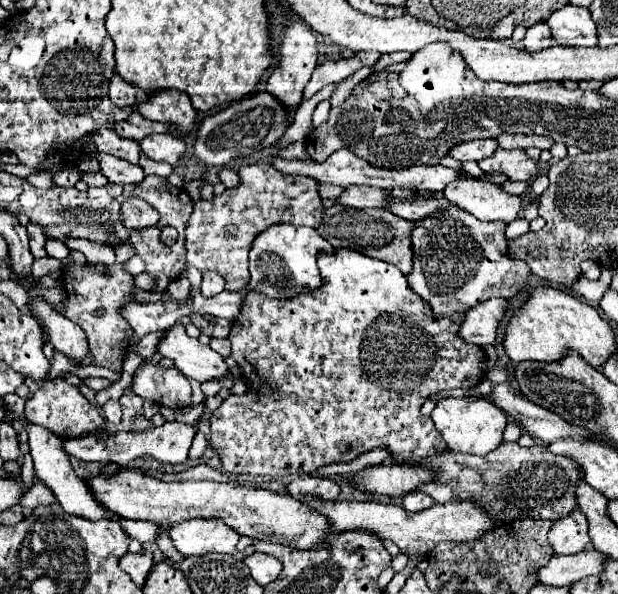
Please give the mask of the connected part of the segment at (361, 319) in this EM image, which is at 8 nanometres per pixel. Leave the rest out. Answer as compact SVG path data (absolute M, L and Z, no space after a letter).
M341 249L341 251L335 251L335 255L319 253L317 261L319 261L321 277L323 277L321 291L303 293L303 295L297 295L295 299L289 299L289 301L287 299L285 301L269 299L263 293L249 291L249 295L245 297L245 301L241 305L239 317L231 325L231 333L229 333L229 341L233 345L231 357L237 361L243 377L249 381L249 391L243 395L231 395L229 399L225 399L223 405L219 409L215 409L213 417L211 417L209 441L211 441L211 447L219 453L225 473L289 477L293 473L299 473L299 469L309 473L309 471L315 471L317 467L323 467L323 465L349 463L355 457L359 457L361 453L367 453L371 449L387 449L395 463L423 461L435 453L447 451L447 447L441 439L441 433L433 427L433 421L419 413L421 405L431 395L437 395L443 389L471 389L485 379L485 371L479 369L479 365L485 359L485 351L481 347L473 347L473 345L465 343L465 339L459 337L459 327L463 323L465 315L451 315L451 321L449 321L449 317L435 317L431 313L433 309L429 307L429 303L425 303L419 295L415 295L409 289L405 275L401 271L397 271L395 265L383 263L377 259L369 259L353 249Z

